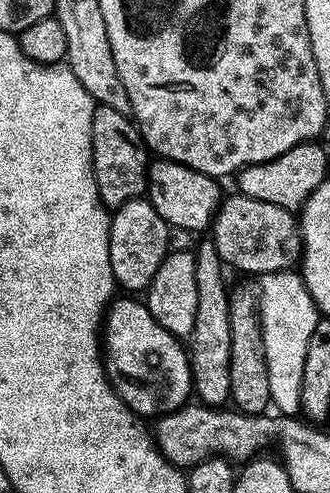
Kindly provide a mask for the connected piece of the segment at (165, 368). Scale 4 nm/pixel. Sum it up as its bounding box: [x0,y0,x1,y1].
[101,296,193,416]

